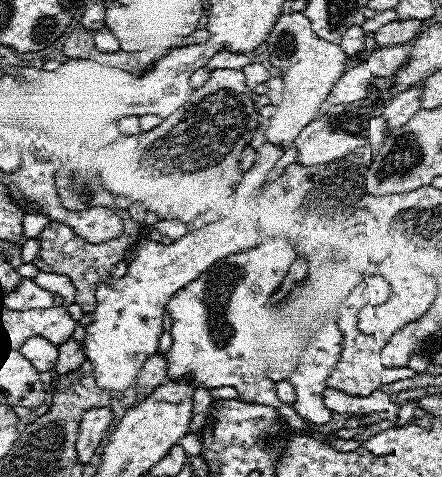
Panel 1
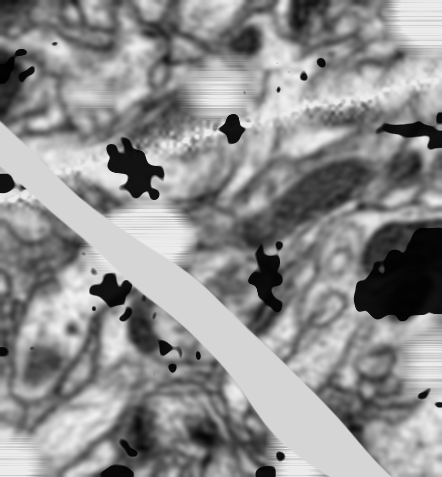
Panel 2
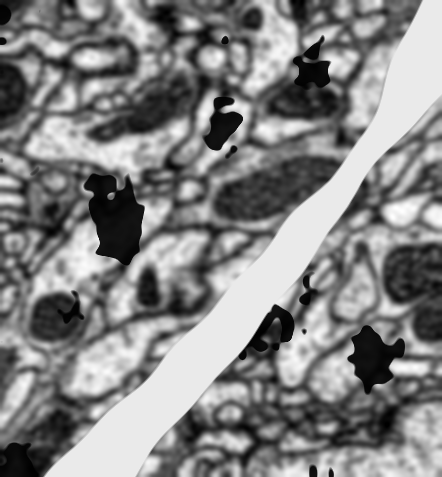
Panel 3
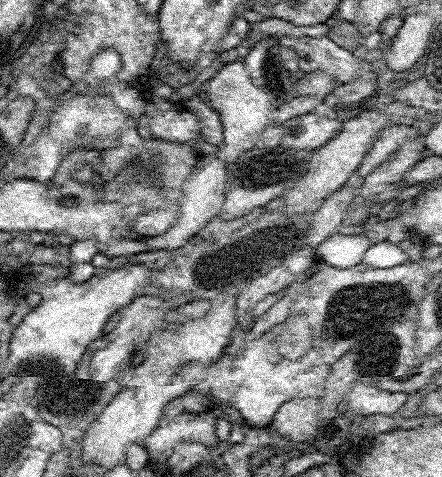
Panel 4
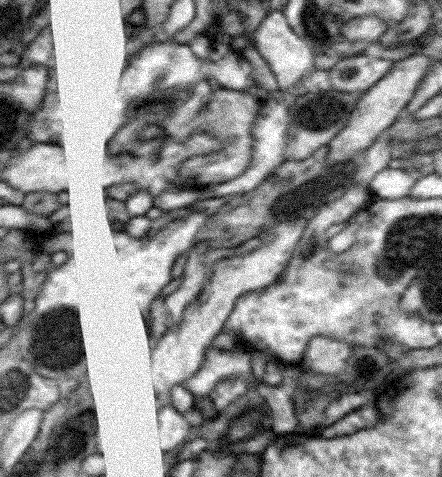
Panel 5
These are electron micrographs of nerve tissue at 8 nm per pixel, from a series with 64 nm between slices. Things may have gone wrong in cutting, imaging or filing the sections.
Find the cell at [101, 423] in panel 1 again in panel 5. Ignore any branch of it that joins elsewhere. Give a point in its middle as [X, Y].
[24, 429]

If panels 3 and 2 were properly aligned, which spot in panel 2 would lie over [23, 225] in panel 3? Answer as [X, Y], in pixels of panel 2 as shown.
[1, 264]

